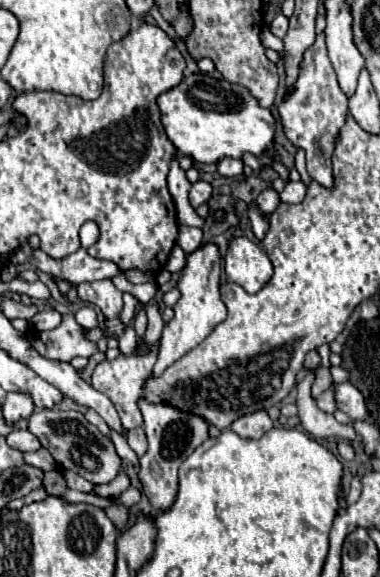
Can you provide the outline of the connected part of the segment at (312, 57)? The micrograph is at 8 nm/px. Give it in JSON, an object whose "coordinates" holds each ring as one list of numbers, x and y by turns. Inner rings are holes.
{"coordinates":[[324,34,316,36,316,42,304,52,300,62,300,72,294,82,292,92,286,92,282,104,278,106,278,114,282,120,284,136,292,142,296,150,306,152,306,168,308,174,322,186,332,186,330,174,330,154,334,150,334,142,338,136,340,126,348,114,348,98,338,86,338,78,334,74,332,62,326,52]]}

